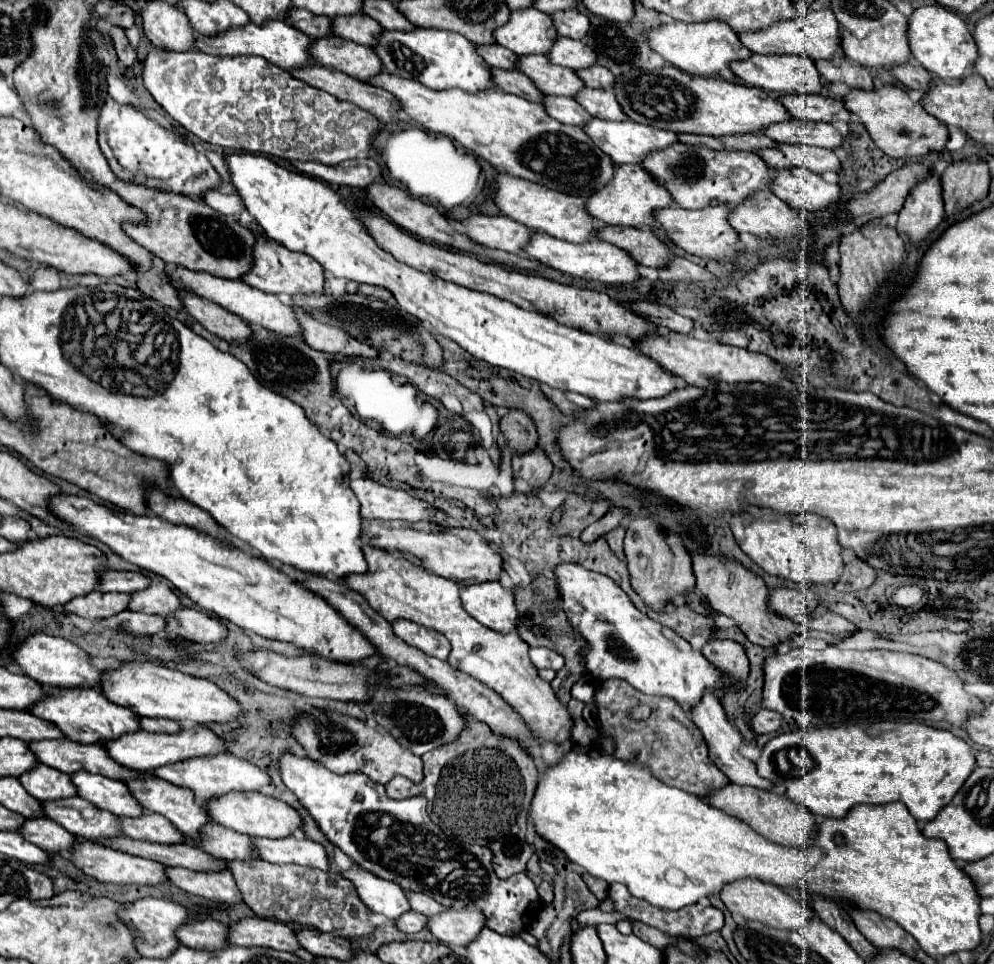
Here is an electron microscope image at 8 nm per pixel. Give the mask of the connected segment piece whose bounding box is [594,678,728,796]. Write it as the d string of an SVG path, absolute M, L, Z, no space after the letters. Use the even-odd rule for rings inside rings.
M610 678L608 688L606 682L602 682L602 686L604 688L596 688L594 692L594 706L600 732L614 742L612 756L624 762L638 762L648 766L658 780L698 796L706 796L708 790L728 784L728 778L722 774L722 770L718 770L718 766L708 758L708 746L704 738L694 734L694 724L682 706L678 706L678 702L672 698L646 696L632 688L626 680L618 678ZM638 704L648 704L652 708L650 718L634 720L630 716L630 710Z

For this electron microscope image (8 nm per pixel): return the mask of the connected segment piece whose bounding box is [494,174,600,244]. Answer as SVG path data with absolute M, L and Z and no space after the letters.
M498 174L498 192L494 196L494 202L498 204L504 216L526 224L532 230L542 230L548 236L568 240L574 244L596 240L600 222L586 212L584 200L578 196L556 192L534 182L526 182L522 178L514 178L510 174Z

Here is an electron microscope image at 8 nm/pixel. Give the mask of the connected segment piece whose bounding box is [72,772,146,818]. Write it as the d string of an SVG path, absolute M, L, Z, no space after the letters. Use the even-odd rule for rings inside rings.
M76 772L72 776L72 782L78 788L78 796L86 798L102 810L126 818L138 818L146 814L146 808L128 792L128 786L120 780L110 780L106 776L90 772Z

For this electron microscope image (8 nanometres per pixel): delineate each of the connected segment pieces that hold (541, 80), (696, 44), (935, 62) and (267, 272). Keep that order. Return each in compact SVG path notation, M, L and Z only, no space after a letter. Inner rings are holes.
M540 54L522 56L518 62L518 70L522 70L548 96L576 98L576 94L584 88L584 82L574 70L554 66L546 56Z
M710 20L710 22L668 22L652 32L648 32L648 44L654 52L664 56L672 66L682 68L688 74L694 76L716 76L720 70L730 70L732 62L746 60L752 56L752 52L742 46L738 34L726 26L726 22Z
M922 6L916 8L908 18L908 38L914 58L934 76L946 78L964 78L974 72L974 58L978 56L978 46L966 28L966 22L950 12L944 6Z
M258 238L254 246L254 264L252 270L242 278L252 288L258 288L268 294L320 294L324 290L324 270L306 254L294 254L284 246L278 246L274 240Z

